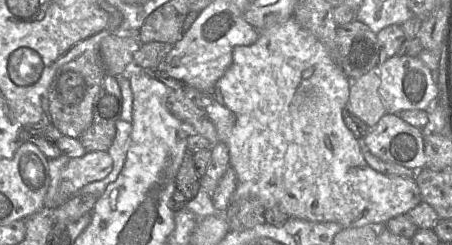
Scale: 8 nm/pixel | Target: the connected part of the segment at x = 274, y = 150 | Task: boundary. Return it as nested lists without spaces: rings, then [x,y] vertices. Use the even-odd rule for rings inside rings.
[[[293,17],[289,18],[288,20],[271,26],[266,29],[259,29],[260,35],[257,41],[249,46],[236,46],[232,51],[232,63],[230,67],[226,70],[224,75],[216,82],[212,89],[213,93],[213,102],[209,105],[206,109],[207,117],[212,121],[214,124],[218,140],[225,143],[229,149],[229,158],[230,158],[230,165],[235,170],[237,175],[237,187],[233,194],[233,199],[247,199],[247,200],[258,200],[262,203],[264,209],[269,207],[277,206],[281,211],[286,213],[289,217],[295,217],[311,222],[335,222],[340,224],[343,228],[356,228],[362,227],[365,225],[386,225],[386,223],[399,215],[408,214],[410,210],[414,207],[419,205],[422,202],[422,197],[420,193],[420,189],[416,183],[416,180],[413,178],[404,178],[401,176],[395,175],[384,175],[379,172],[373,170],[368,163],[366,162],[365,158],[362,154],[362,143],[359,141],[354,134],[347,128],[345,123],[342,119],[342,109],[348,103],[349,99],[349,89],[350,89],[350,79],[344,74],[344,72],[339,69],[329,57],[327,51],[325,50],[324,46],[319,42],[319,40],[308,30],[302,28]]]

